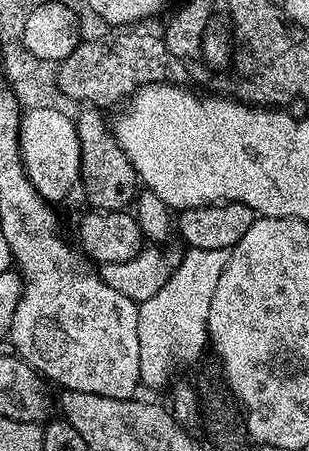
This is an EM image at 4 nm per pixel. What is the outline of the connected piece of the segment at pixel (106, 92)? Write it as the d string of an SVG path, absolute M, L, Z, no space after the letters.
M113 32L106 37L82 40L66 59L57 66L57 88L77 103L93 108L116 107L133 97L141 86L153 82L180 83L181 64L171 56L164 37L153 34Z

